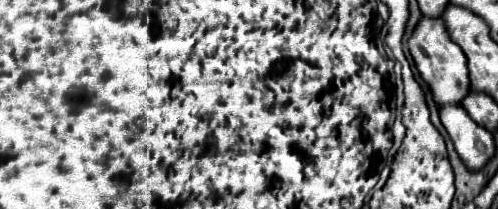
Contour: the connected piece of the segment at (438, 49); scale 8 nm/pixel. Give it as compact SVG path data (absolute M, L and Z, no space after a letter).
M421 17L419 23L413 27L413 31L409 31L405 35L405 45L415 61L415 67L419 69L421 77L429 83L433 97L437 101L437 105L443 103L461 103L461 99L467 95L469 89L469 71L467 71L467 59L461 51L461 47L457 47L447 31L445 31L445 23L441 17Z

